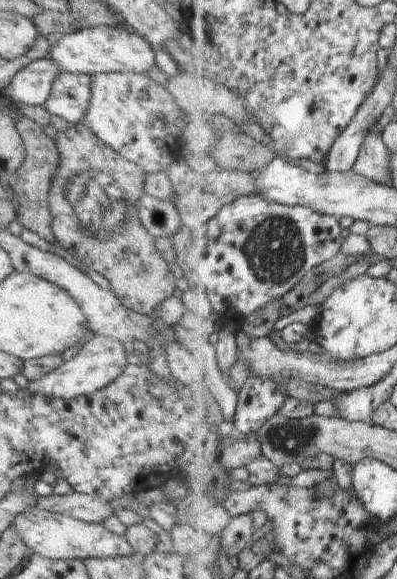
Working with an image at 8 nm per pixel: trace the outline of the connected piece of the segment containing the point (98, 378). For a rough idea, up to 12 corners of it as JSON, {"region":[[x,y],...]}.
{"region":[[95,336],[25,388],[62,400],[104,389],[129,365],[126,346]]}

